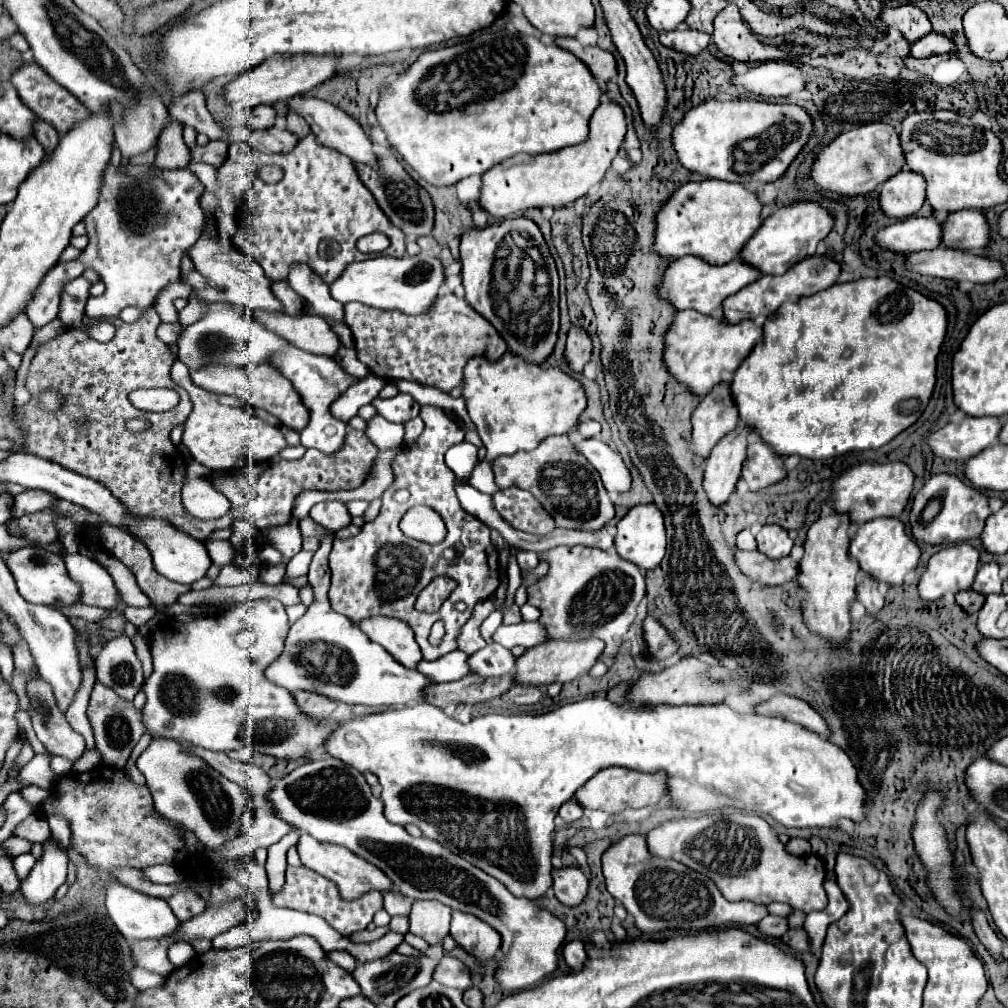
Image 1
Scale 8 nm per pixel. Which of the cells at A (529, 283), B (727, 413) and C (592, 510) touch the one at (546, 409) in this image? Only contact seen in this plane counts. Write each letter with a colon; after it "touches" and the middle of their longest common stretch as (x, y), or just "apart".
A: touches (523, 358)
B: apart
C: touches (527, 450)

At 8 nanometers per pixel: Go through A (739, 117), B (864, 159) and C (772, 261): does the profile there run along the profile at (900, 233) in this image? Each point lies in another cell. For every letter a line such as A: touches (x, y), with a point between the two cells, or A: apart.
A: apart
B: apart
C: apart

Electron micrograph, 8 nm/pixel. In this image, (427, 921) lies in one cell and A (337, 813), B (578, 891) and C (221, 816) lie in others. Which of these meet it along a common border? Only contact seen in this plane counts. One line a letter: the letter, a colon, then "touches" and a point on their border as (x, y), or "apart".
A: touches (435, 900)
B: apart
C: apart

